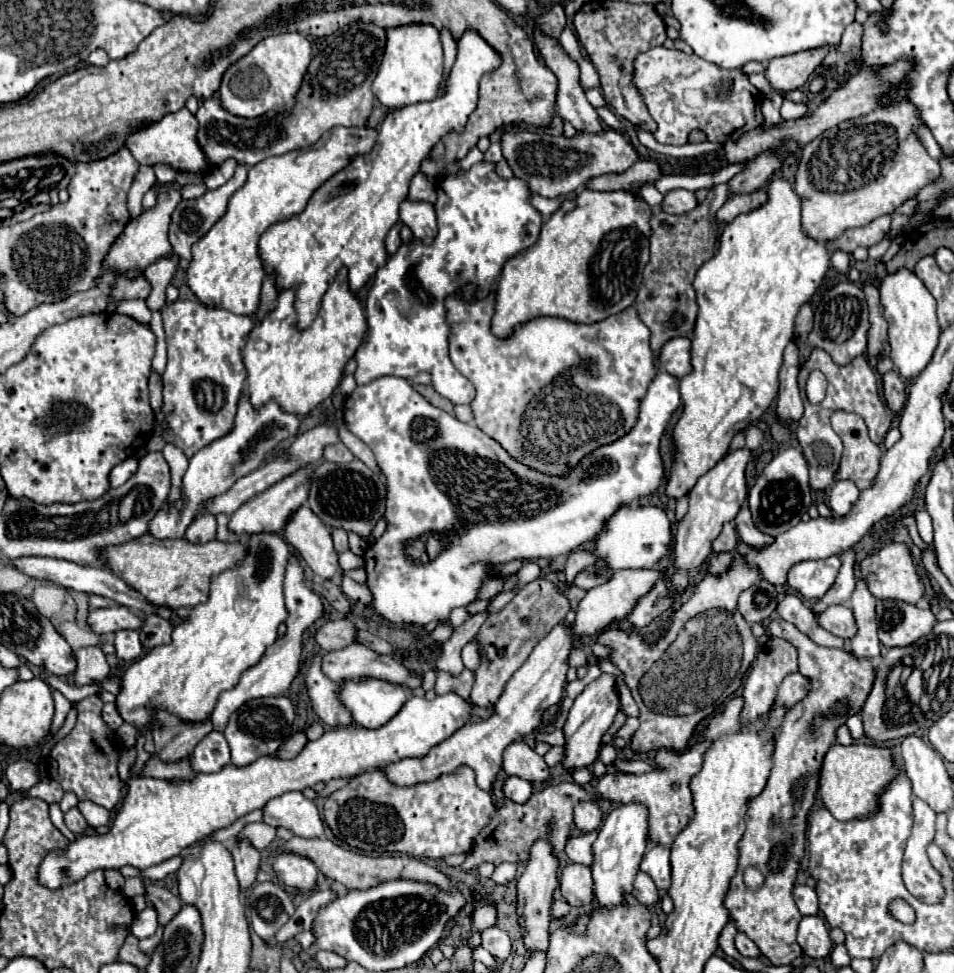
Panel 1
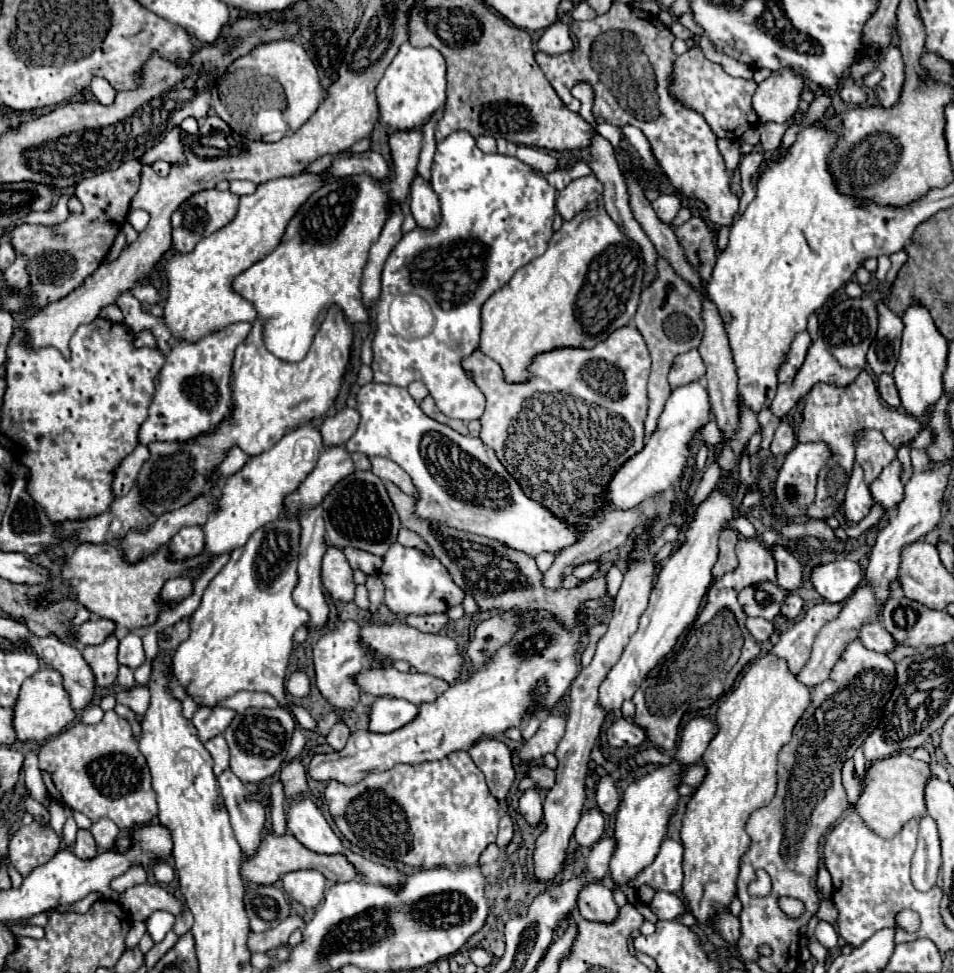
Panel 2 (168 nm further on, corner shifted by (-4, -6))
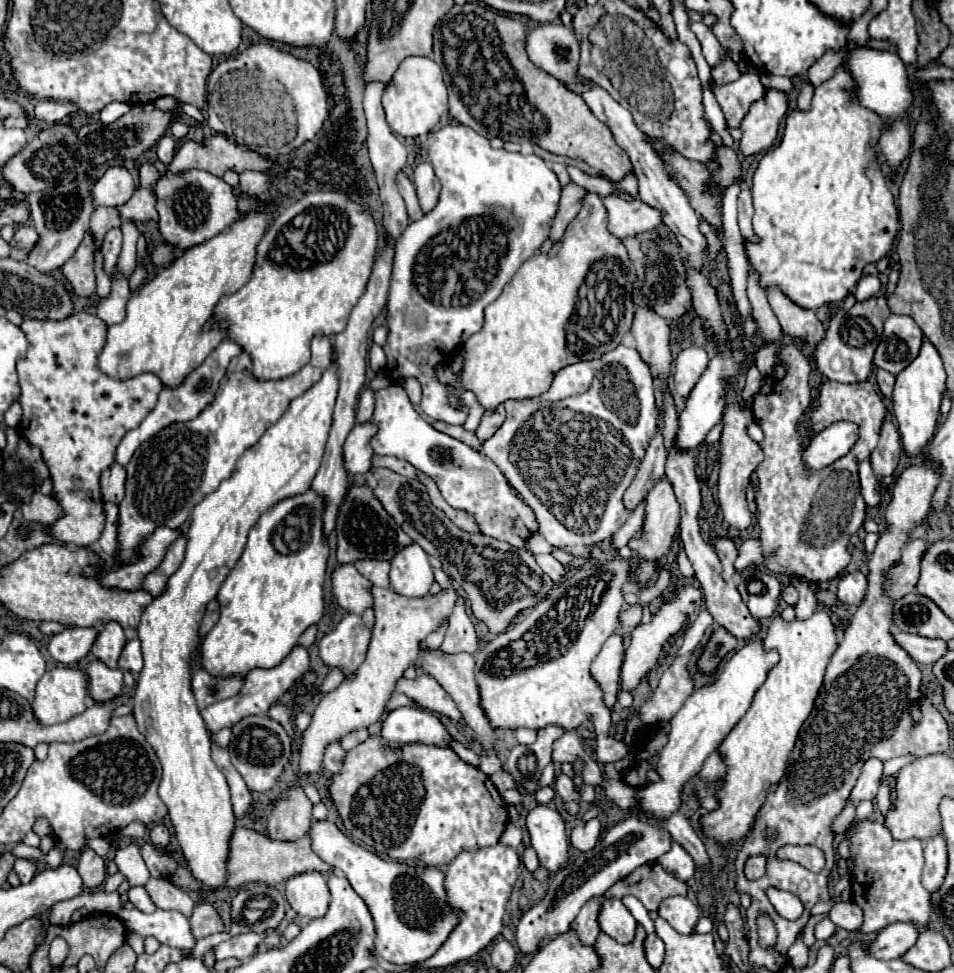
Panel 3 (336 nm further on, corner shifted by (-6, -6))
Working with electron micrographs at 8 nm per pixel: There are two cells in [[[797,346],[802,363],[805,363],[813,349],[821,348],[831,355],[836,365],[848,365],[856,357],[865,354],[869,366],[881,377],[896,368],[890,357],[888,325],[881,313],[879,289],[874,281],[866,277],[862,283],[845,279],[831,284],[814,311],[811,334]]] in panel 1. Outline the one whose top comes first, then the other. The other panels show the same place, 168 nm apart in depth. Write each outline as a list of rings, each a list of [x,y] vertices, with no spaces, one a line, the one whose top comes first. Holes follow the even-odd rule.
[[[865,277],[861,283],[869,308],[870,327],[868,330],[868,347],[866,358],[869,366],[881,376],[896,368],[890,357],[888,325],[881,313],[880,295],[874,281]]]
[[[845,279],[831,284],[814,311],[811,334],[805,341],[797,343],[800,361],[805,363],[813,349],[821,348],[831,355],[831,360],[836,365],[848,365],[856,357],[866,354],[869,327],[869,308],[861,283]]]

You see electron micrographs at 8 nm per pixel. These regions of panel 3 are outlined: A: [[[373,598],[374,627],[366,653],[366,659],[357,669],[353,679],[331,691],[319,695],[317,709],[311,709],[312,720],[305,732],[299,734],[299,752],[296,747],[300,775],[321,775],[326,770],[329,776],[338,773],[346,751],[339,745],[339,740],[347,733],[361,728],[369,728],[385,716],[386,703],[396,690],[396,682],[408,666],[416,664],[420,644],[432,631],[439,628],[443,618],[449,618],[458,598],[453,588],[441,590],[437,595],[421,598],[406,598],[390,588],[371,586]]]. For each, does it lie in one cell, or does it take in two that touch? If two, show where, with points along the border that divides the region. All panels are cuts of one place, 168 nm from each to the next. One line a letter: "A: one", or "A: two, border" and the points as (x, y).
A: two, border (337, 742), (334, 740), (330, 741), (324, 747), (321, 762), (323, 768)

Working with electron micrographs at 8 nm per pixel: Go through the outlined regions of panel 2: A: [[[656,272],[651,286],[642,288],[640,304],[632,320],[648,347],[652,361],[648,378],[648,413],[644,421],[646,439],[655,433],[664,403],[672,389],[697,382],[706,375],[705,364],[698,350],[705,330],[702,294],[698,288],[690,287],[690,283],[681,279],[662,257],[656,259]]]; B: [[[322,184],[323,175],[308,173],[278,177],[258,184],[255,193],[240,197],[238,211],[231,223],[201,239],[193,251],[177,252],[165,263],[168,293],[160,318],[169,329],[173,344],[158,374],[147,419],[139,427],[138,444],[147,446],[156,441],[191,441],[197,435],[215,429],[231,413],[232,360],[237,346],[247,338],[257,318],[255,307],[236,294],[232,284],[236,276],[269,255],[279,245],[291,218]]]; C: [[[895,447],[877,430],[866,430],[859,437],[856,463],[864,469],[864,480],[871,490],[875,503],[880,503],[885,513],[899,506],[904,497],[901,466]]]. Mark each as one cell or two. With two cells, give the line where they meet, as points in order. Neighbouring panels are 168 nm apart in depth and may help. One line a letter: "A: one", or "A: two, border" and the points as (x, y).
A: two, border (697, 348), (690, 348), (678, 354), (672, 360), (667, 374), (667, 381), (671, 390)
B: two, border (251, 324), (247, 321), (232, 322), (195, 342), (173, 342)
C: two, border (896, 458), (881, 472), (867, 485)

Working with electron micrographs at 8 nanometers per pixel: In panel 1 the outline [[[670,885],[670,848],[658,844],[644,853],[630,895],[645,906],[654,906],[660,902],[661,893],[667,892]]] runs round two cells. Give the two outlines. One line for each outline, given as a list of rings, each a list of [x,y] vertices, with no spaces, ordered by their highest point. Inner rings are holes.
[[[655,845],[644,853],[640,870],[647,873],[659,892],[667,892],[671,885],[670,848]]]
[[[640,870],[634,877],[633,889],[630,895],[645,906],[654,906],[660,902],[661,892],[653,883],[653,879]]]

